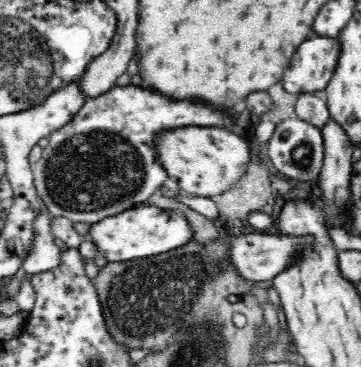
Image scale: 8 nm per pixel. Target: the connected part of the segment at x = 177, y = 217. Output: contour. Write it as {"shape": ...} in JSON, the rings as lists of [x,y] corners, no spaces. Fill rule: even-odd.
{"shape":[[[148,203],[109,216],[90,227],[91,240],[97,244],[101,255],[108,261],[122,262],[129,259],[148,258],[179,249],[195,241],[194,230],[179,211],[161,209]]]}

